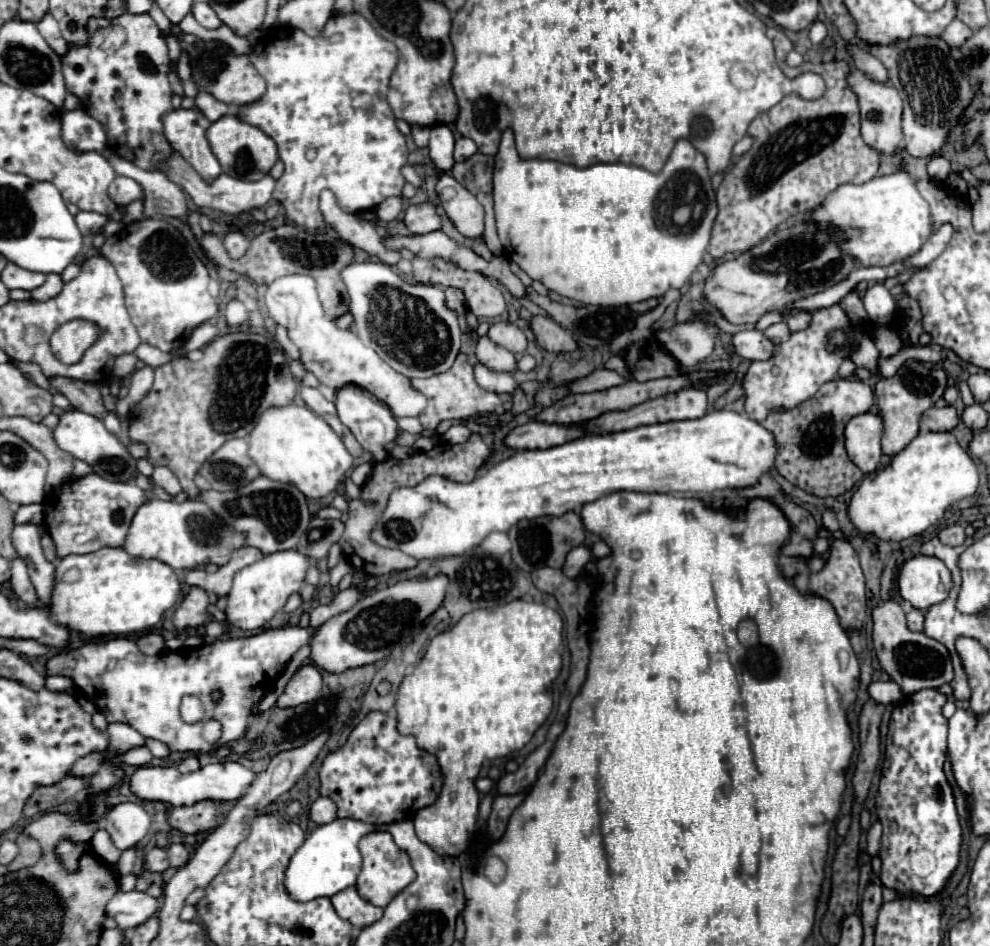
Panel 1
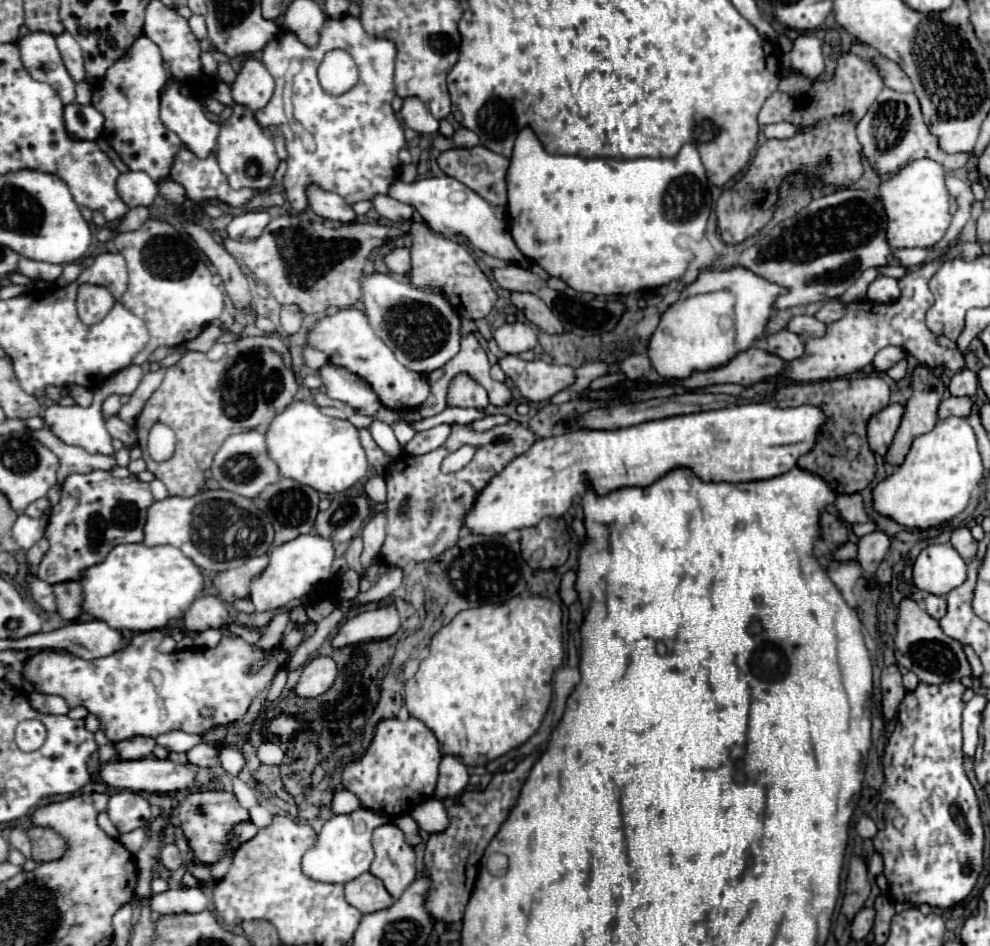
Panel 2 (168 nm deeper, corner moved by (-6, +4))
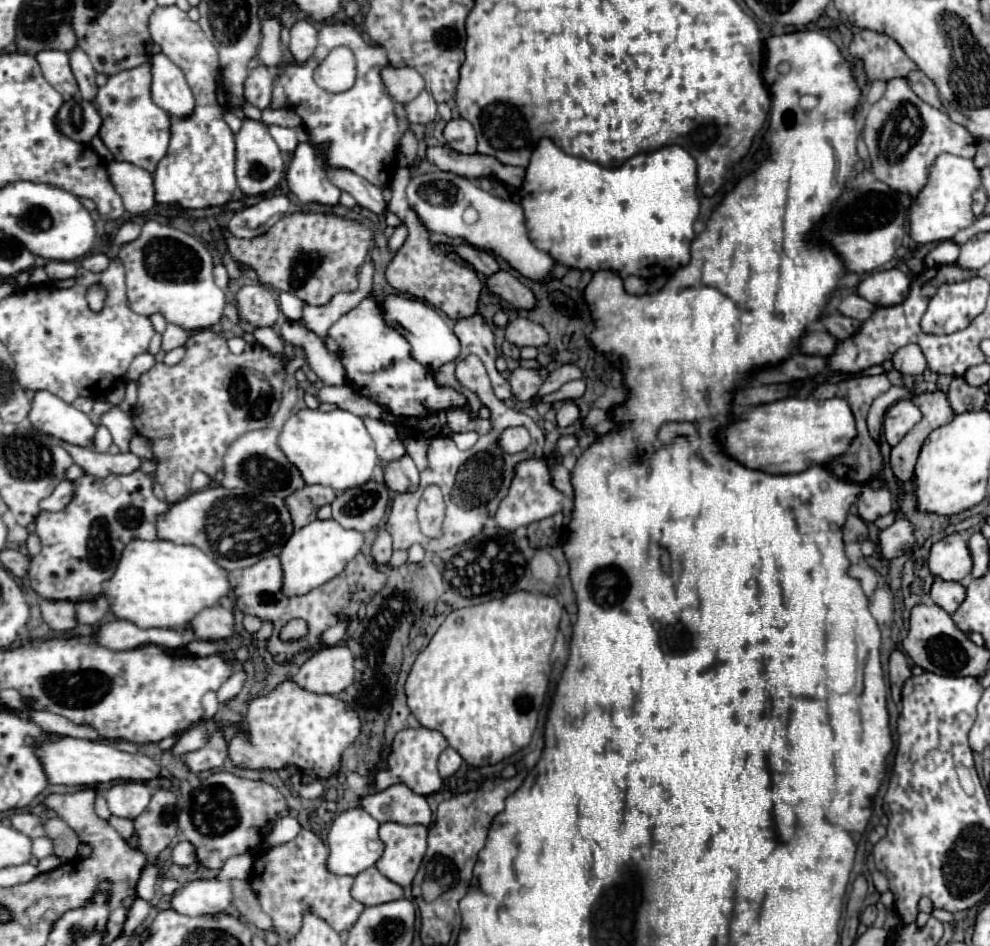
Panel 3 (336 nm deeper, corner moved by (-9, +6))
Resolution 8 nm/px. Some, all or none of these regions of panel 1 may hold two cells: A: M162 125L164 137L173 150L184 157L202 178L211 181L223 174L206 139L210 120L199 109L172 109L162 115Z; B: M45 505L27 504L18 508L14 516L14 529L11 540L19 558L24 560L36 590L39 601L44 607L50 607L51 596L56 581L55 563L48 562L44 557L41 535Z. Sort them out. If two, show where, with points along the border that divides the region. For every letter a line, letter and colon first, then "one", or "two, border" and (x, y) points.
A: one
B: two, border (15, 525), (19, 523), (37, 523), (42, 526)

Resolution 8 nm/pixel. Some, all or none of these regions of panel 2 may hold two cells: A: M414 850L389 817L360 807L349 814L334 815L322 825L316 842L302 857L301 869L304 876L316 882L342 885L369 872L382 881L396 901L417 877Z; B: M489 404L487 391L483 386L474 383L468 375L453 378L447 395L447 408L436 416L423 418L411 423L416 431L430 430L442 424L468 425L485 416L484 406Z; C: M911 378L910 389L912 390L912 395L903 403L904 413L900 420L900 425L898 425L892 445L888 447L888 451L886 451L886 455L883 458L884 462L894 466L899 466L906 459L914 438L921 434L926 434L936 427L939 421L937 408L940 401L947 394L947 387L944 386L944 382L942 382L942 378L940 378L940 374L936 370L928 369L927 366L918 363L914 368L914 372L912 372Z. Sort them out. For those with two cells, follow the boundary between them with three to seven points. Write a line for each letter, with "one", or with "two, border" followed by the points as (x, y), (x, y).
A: two, border (390, 821), (379, 825), (371, 833), (370, 842), (374, 855), (368, 869), (369, 871)
B: two, border (447, 406), (464, 407), (481, 407)
C: one

